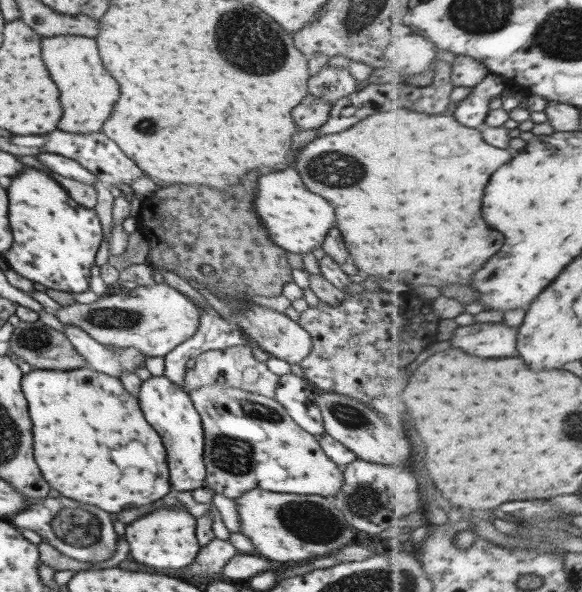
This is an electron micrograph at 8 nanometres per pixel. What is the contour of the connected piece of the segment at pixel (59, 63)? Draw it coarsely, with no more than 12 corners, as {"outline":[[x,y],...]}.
{"outline":[[85,36],[42,37],[57,129],[99,132],[119,87]]}

